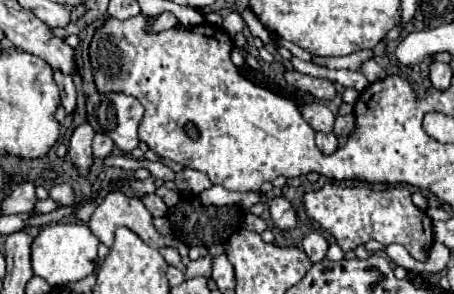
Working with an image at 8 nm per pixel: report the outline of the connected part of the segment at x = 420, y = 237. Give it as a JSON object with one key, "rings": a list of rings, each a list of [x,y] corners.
{"rings":[[[326,183],[318,191],[308,191],[302,197],[302,205],[306,215],[322,225],[330,235],[338,239],[338,245],[342,251],[356,249],[358,245],[376,239],[382,245],[400,243],[408,249],[408,253],[414,259],[426,259],[426,253],[430,245],[434,243],[432,235],[432,221],[430,217],[420,211],[410,197],[410,191],[406,187],[386,187],[380,191],[374,191],[366,185],[348,187],[348,185],[336,185]]]}

